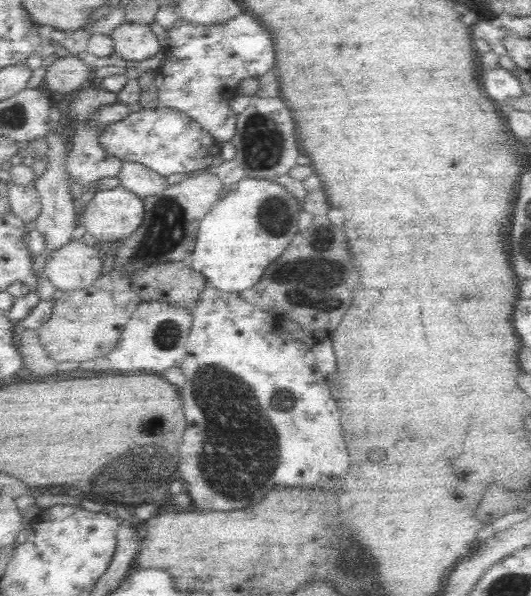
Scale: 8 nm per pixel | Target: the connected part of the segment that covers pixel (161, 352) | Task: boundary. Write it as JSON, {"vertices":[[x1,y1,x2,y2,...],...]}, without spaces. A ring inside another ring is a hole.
{"vertices":[[141,301,122,330,119,342,107,356,111,370,163,374,171,366,179,367,186,356,185,348,191,325,192,314,184,307,159,301]]}

